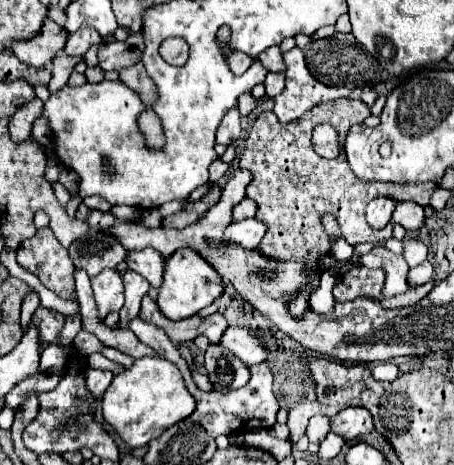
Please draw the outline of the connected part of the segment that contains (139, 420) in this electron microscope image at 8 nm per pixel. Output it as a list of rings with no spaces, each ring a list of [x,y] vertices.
[[[157,356],[139,358],[131,368],[117,374],[101,402],[103,422],[109,424],[129,448],[145,446],[149,440],[161,436],[165,428],[189,416],[193,408],[195,400],[187,392],[177,366]]]

